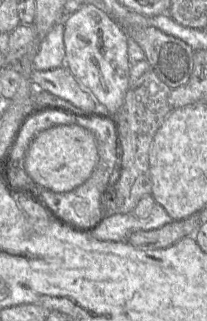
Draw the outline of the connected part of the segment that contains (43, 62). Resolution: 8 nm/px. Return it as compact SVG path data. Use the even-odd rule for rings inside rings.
M58 22L40 42L33 59L35 70L53 70L65 65L64 30L64 22Z

